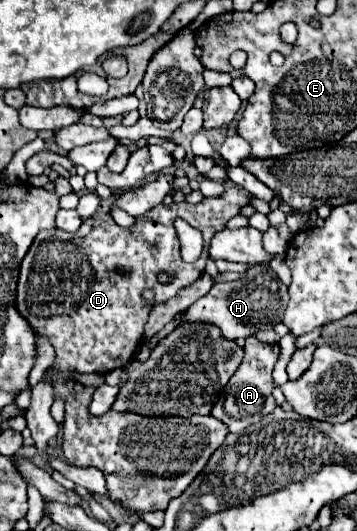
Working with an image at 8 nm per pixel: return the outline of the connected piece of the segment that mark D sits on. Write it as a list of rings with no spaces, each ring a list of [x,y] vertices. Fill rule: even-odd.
[[[225,180],[225,192],[221,196],[203,198],[199,204],[159,204],[139,216],[131,228],[117,226],[111,214],[95,212],[75,234],[59,228],[41,230],[21,264],[17,310],[29,320],[35,334],[47,336],[55,346],[57,356],[51,372],[59,372],[59,376],[67,380],[73,372],[107,374],[125,368],[143,342],[143,330],[153,304],[167,302],[205,272],[209,240],[215,232],[223,230],[227,220],[237,216],[251,198],[253,194],[245,188]],[[177,218],[183,218],[203,234],[203,254],[193,264],[183,262],[179,254],[179,238],[173,226]],[[117,266],[123,266],[125,272],[119,274],[115,270]],[[161,270],[175,276],[171,284],[157,282],[157,272]],[[145,288],[155,290],[153,304],[141,298]]]

